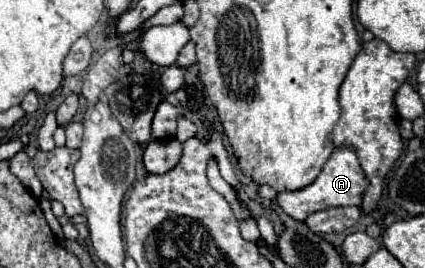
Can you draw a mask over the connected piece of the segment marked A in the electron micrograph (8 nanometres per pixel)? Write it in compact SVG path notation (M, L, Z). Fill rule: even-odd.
M340 145L334 149L334 153L330 155L330 159L326 161L322 173L318 175L318 179L300 189L300 191L286 191L286 193L280 193L276 199L278 199L278 205L296 221L304 221L308 215L316 213L316 211L322 211L322 209L330 209L330 207L346 207L346 205L360 205L362 203L362 197L364 197L364 191L368 189L368 179L360 167L360 161L358 161L358 155L356 151L350 147L350 145Z

